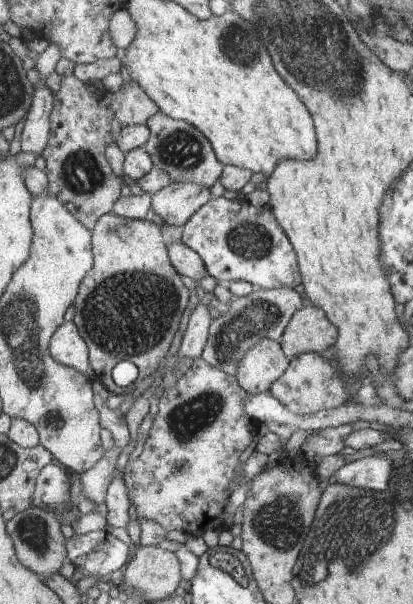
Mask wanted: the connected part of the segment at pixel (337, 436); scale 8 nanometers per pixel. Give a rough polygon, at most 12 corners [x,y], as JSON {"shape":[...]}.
{"shape":[[354,424],[312,433],[300,451],[308,457],[340,454]]}

